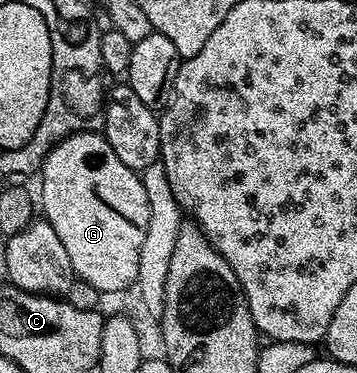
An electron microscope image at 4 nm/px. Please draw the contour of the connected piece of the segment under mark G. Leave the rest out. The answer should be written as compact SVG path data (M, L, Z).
M81 131L75 135L70 135L66 139L59 141L55 147L46 154L46 160L41 165L40 176L42 175L42 203L40 199L40 211L46 222L52 225L52 229L56 229L56 237L60 237L60 241L64 244L64 250L68 253L68 261L72 261L72 269L75 276L95 286L100 292L110 290L124 290L133 288L137 281L137 270L140 264L140 247L144 242L145 223L149 221L149 205L148 196L145 193L142 184L142 176L139 172L128 169L128 165L124 165L124 161L120 161L120 157L116 157L116 153L112 149L112 145L108 145L105 134L98 131Z

